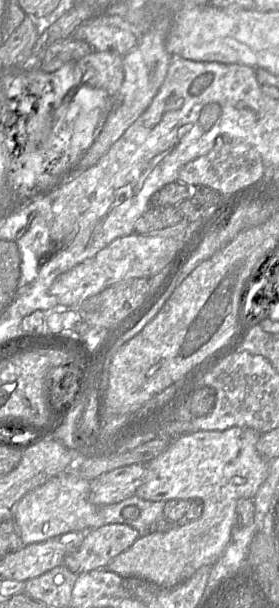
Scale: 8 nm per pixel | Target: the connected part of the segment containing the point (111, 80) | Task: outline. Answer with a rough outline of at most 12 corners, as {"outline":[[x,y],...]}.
{"outline":[[93,50],[77,60],[82,83],[114,98],[123,56]]}

